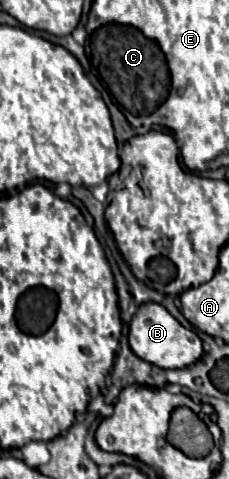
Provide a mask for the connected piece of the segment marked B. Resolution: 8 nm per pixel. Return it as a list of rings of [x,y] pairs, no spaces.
[[[146,302],[138,306],[138,312],[130,322],[128,342],[138,358],[160,368],[186,368],[202,356],[202,342],[196,332],[184,328],[162,304],[156,302]]]

